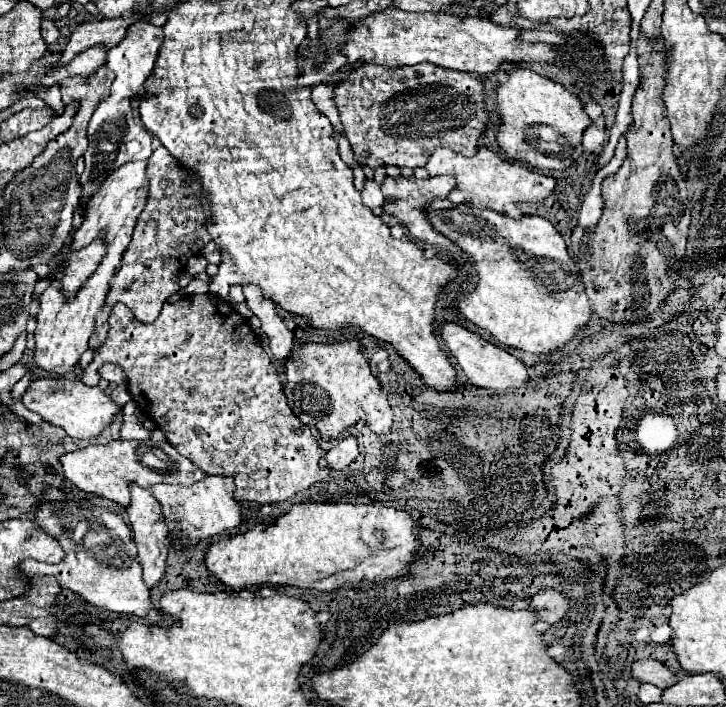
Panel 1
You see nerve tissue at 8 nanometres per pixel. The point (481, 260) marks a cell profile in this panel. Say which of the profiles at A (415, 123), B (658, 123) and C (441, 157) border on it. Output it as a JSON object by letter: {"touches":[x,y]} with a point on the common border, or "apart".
{"A":"apart","B":{"touches":[584,285]},"C":{"touches":[474,205]}}

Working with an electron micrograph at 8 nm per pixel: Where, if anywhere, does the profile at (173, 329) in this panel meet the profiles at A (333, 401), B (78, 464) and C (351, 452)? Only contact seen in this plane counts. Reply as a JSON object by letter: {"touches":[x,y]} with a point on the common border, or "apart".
{"A":{"touches":[294,412]},"B":{"touches":[185,456]},"C":{"touches":[325,462]}}

